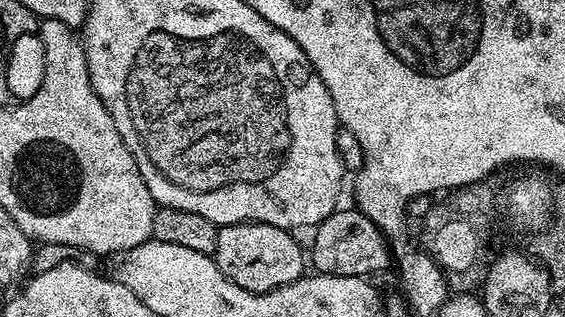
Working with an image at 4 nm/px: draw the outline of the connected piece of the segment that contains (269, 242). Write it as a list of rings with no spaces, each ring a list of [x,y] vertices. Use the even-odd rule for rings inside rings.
[[[238,223],[220,227],[213,258],[229,281],[258,295],[297,282],[305,271],[305,251],[299,240],[288,228],[268,223]]]

